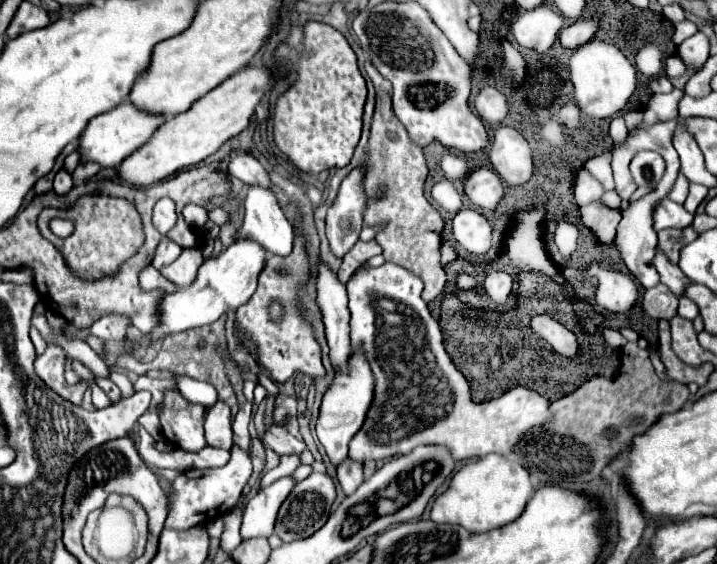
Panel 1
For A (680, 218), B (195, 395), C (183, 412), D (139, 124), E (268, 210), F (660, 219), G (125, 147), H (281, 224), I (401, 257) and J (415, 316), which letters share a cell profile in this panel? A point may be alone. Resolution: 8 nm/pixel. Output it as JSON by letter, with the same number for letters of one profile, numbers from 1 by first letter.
{"A":1,"B":2,"C":3,"D":4,"E":5,"F":1,"G":4,"H":5,"I":6,"J":7}

